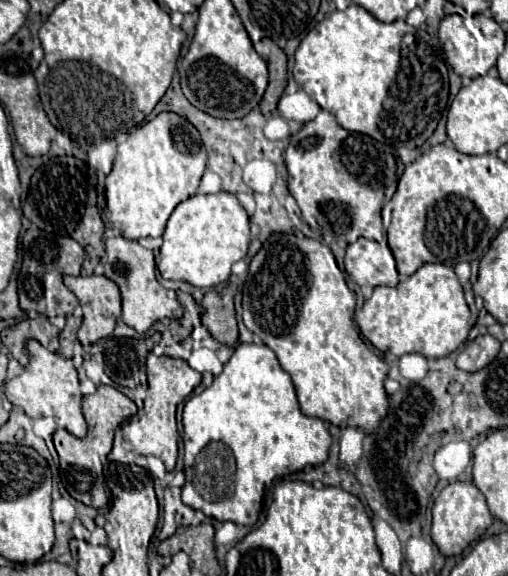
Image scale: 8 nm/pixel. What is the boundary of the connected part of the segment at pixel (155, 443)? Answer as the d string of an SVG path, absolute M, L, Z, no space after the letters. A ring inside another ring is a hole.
M150 352L150 356L146 360L146 372L148 381L147 396L144 400L144 412L141 416L135 416L130 420L130 424L122 424L122 432L124 432L124 440L130 444L130 448L142 456L158 456L164 464L166 464L166 470L172 472L174 466L176 466L178 458L178 440L179 432L176 423L176 406L180 402L184 402L184 398L200 384L202 380L202 374L196 372L194 368L190 368L184 360L176 360L176 358L170 358L170 356L154 356Z

